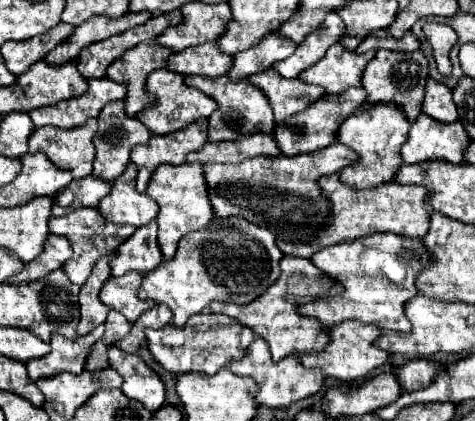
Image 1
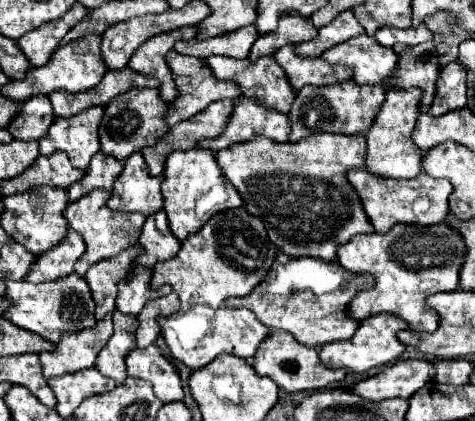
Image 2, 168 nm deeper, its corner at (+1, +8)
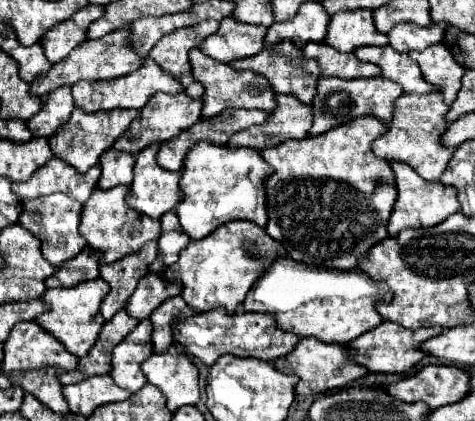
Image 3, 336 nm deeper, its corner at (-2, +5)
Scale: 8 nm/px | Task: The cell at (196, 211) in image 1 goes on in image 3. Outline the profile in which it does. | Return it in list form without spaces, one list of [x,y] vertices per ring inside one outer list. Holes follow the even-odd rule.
[[[199,143],[195,145],[183,165],[181,175],[181,191],[185,199],[177,205],[177,215],[183,231],[191,239],[203,239],[215,227],[245,219],[253,221],[259,227],[267,225],[267,193],[265,181],[271,177],[269,165],[263,161],[261,153],[249,147],[229,147],[215,143]]]

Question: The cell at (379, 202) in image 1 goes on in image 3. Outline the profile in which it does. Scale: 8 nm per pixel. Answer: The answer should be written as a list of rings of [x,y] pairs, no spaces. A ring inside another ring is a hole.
[[[395,161],[391,163],[395,179],[397,179],[397,201],[395,201],[395,209],[391,213],[389,219],[389,235],[399,235],[401,229],[413,227],[433,227],[439,225],[443,219],[447,219],[453,213],[459,213],[459,201],[455,195],[455,187],[447,187],[441,181],[425,181],[423,177],[419,177],[407,163]]]

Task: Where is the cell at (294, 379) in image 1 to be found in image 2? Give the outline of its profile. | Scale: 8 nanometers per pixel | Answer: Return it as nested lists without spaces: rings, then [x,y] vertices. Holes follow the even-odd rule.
[[[274,332],[268,334],[268,340],[260,342],[260,348],[256,350],[256,356],[252,358],[252,368],[262,374],[262,376],[270,376],[280,390],[284,392],[302,392],[302,390],[322,390],[326,386],[330,386],[332,382],[338,382],[346,376],[346,370],[330,370],[324,368],[320,358],[318,358],[318,350],[316,348],[306,348],[304,344],[292,340],[292,336],[288,332]]]

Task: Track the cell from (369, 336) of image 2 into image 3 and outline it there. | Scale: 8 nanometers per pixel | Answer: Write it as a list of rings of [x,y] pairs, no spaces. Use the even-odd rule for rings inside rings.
[[[383,321],[379,327],[359,335],[359,339],[351,341],[347,347],[351,353],[355,353],[355,361],[363,363],[363,367],[367,367],[373,373],[409,373],[423,357],[427,357],[425,351],[421,351],[421,345],[439,335],[443,329],[441,327],[427,327],[427,329],[405,329],[393,321]]]

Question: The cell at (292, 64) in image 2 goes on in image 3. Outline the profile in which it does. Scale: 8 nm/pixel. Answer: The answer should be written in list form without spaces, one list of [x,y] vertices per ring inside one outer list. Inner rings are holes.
[[[307,43],[303,47],[303,55],[319,61],[323,77],[359,79],[359,77],[381,75],[379,67],[375,67],[375,63],[363,63],[363,61],[355,59],[355,53],[335,51],[327,43]]]

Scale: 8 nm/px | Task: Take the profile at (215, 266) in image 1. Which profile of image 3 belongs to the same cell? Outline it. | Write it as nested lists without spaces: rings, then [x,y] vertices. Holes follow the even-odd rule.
[[[231,221],[217,227],[201,241],[191,241],[179,255],[179,261],[165,271],[165,279],[179,279],[183,283],[181,297],[195,311],[211,311],[217,307],[235,313],[251,289],[251,285],[267,271],[279,257],[281,245],[271,239],[265,229],[251,221]]]

